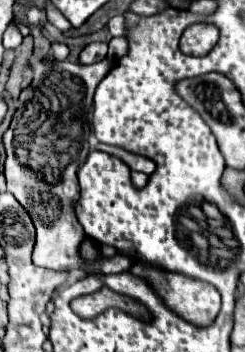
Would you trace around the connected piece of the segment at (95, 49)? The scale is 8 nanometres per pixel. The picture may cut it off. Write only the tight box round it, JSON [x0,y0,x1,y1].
[79,42,107,64]

